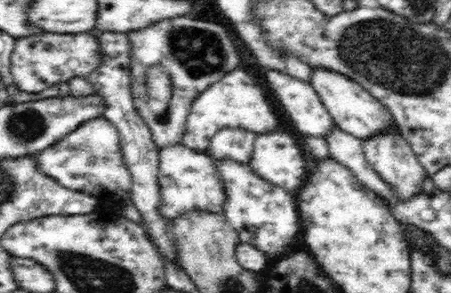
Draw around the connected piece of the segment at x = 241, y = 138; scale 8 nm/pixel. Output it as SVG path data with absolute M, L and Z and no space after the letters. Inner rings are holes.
M243 129L219 130L212 138L206 152L214 159L229 159L247 164L255 149L256 134Z

